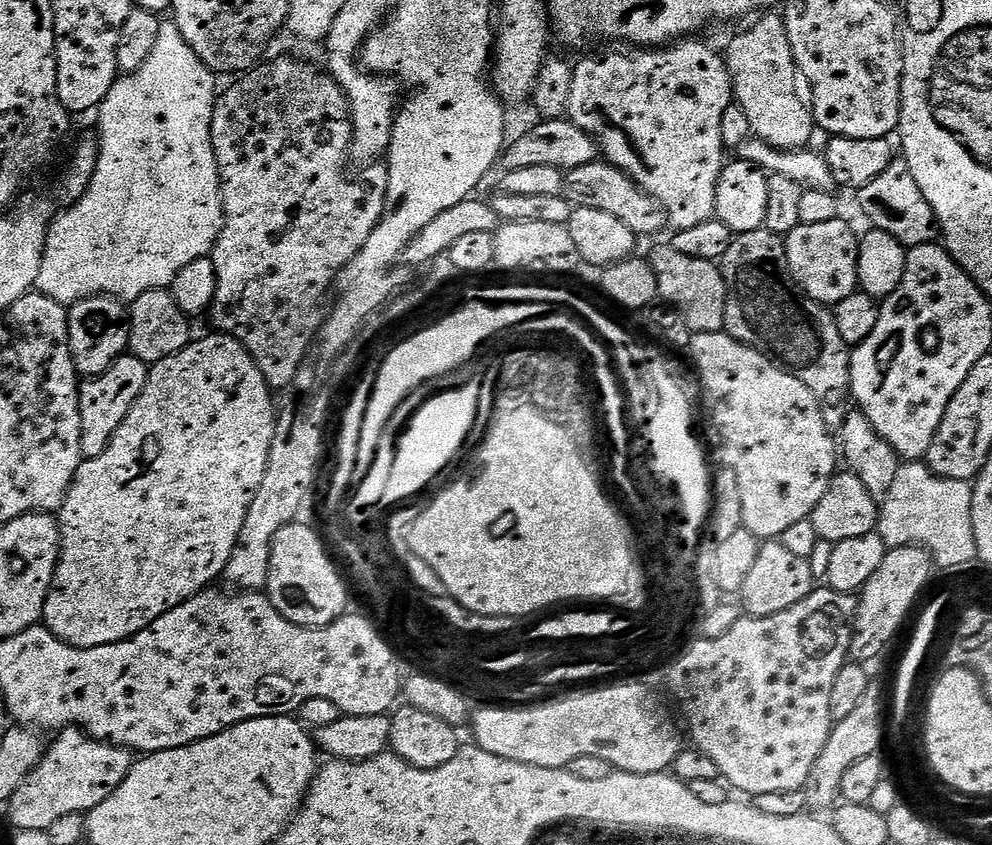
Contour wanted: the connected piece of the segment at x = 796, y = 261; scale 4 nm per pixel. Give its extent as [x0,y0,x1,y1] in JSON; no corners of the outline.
[784,218,860,306]

